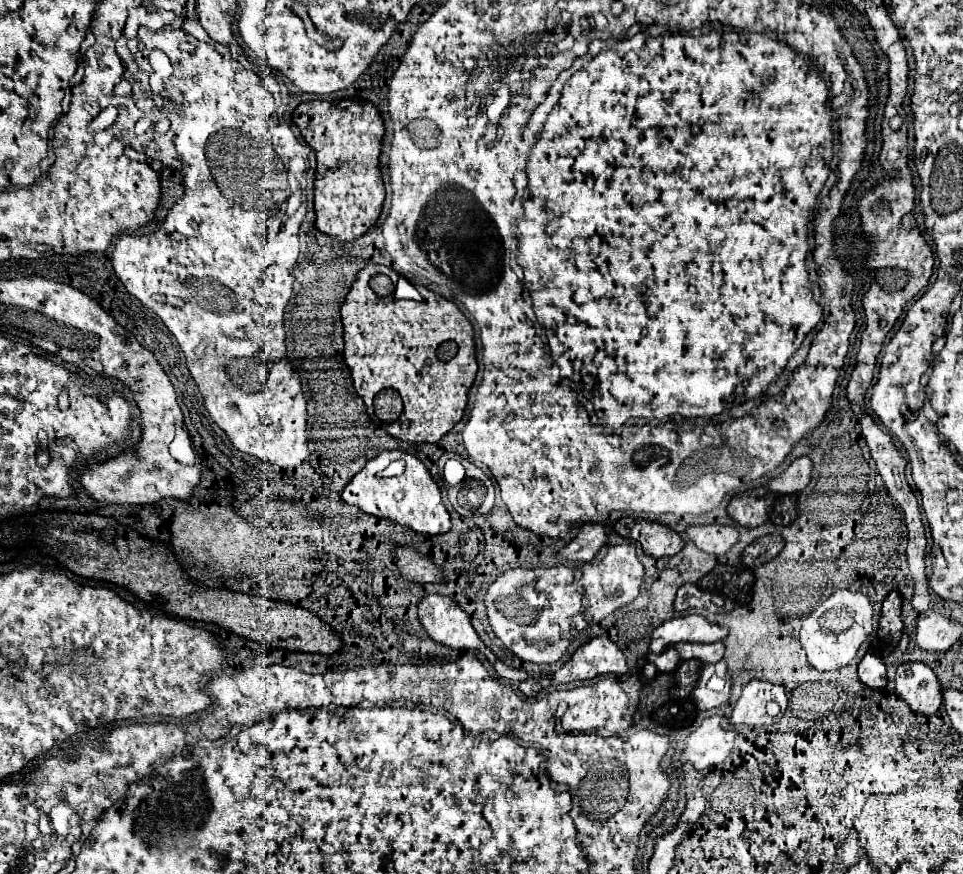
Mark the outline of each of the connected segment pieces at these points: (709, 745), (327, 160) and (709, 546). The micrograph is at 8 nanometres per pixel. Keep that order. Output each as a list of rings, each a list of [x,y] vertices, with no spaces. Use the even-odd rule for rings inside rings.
[[[714,715],[702,721],[702,725],[686,737],[680,763],[692,763],[694,769],[712,769],[724,763],[734,743],[734,731],[722,729],[722,717]]]
[[[308,101],[300,103],[292,113],[294,123],[298,125],[304,141],[314,149],[318,161],[318,173],[322,179],[314,183],[314,211],[316,211],[316,227],[338,241],[354,241],[362,233],[366,233],[378,219],[382,203],[384,203],[384,183],[378,171],[378,155],[380,143],[384,135],[384,121],[378,109],[370,103],[352,103],[348,109],[340,109],[330,101]]]
[[[690,525],[686,535],[694,545],[712,555],[724,555],[738,541],[738,531],[730,525]]]

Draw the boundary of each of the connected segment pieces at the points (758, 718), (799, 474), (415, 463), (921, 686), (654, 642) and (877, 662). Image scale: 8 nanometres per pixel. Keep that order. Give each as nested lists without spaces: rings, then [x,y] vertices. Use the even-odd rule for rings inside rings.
[[[750,681],[732,715],[730,715],[730,723],[732,725],[752,725],[752,727],[766,727],[766,725],[774,725],[782,713],[788,707],[788,697],[782,685],[772,685],[768,681]]]
[[[798,457],[794,459],[786,471],[782,471],[778,477],[770,479],[766,487],[774,493],[798,493],[808,485],[812,473],[812,463],[808,457]]]
[[[382,451],[378,457],[370,459],[366,463],[366,467],[350,479],[350,483],[344,487],[340,497],[344,503],[354,505],[368,515],[390,519],[398,525],[410,527],[412,531],[418,531],[424,535],[440,535],[452,527],[450,515],[440,499],[440,489],[438,489],[436,481],[430,477],[426,465],[420,459],[416,459],[414,455],[408,455],[404,451]],[[398,459],[402,459],[406,463],[406,469],[402,475],[388,477],[388,479],[376,477],[378,471],[386,469],[392,461],[398,461]]]
[[[924,663],[898,665],[896,695],[922,715],[934,715],[942,703],[942,687],[934,671]]]
[[[682,615],[674,617],[654,629],[648,649],[652,653],[662,653],[674,643],[716,643],[728,635],[724,627],[708,623],[702,615]]]
[[[870,649],[862,657],[862,661],[858,665],[858,677],[864,685],[868,685],[872,689],[882,689],[886,685],[886,667],[884,667],[878,651]]]

